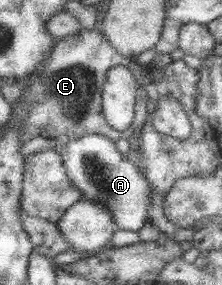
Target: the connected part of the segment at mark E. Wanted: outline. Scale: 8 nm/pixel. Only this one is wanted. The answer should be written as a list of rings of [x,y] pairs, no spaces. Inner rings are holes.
[[[94,28],[80,29],[77,33],[57,40],[50,54],[47,64],[37,73],[30,73],[27,79],[27,89],[21,92],[21,102],[27,108],[26,117],[19,127],[19,133],[30,133],[54,142],[58,135],[67,135],[68,139],[77,139],[82,135],[102,135],[115,142],[118,139],[127,139],[136,135],[141,129],[145,118],[149,115],[146,107],[146,93],[143,88],[137,87],[135,114],[131,125],[123,131],[111,129],[102,117],[99,99],[105,72],[110,67],[121,65],[127,67],[136,79],[145,75],[148,65],[141,65],[134,57],[125,58],[109,46],[108,41]]]

